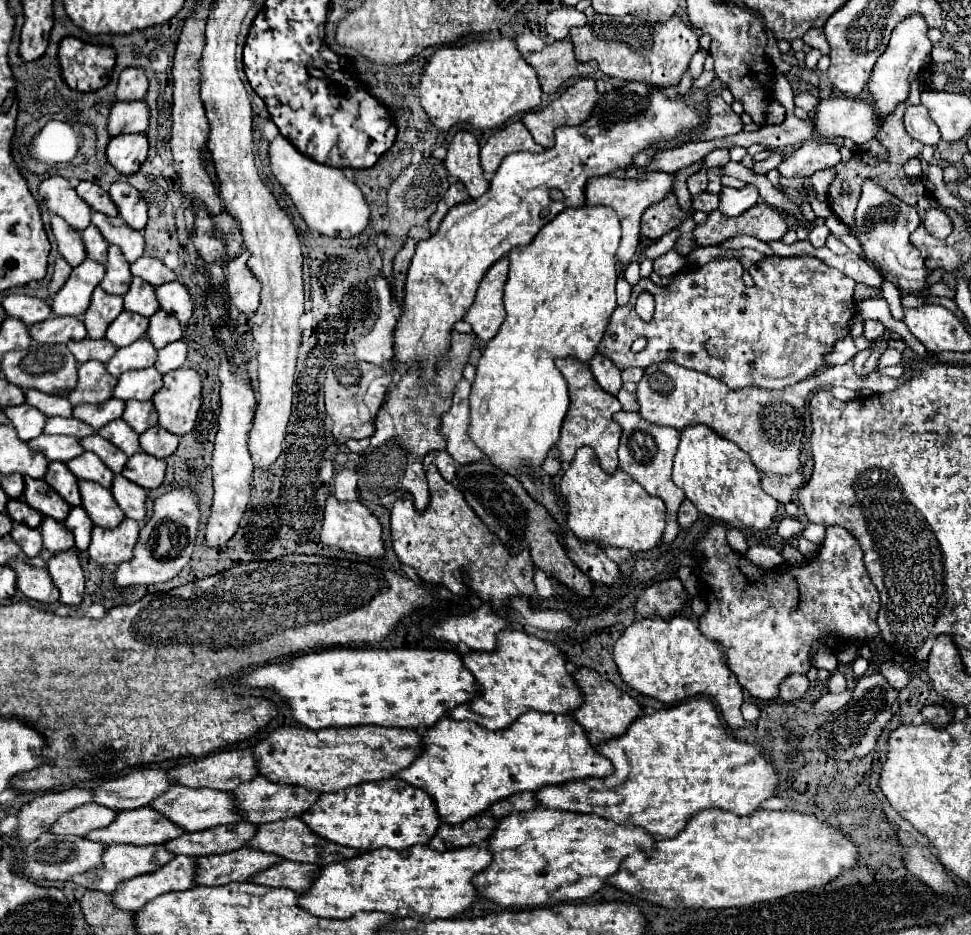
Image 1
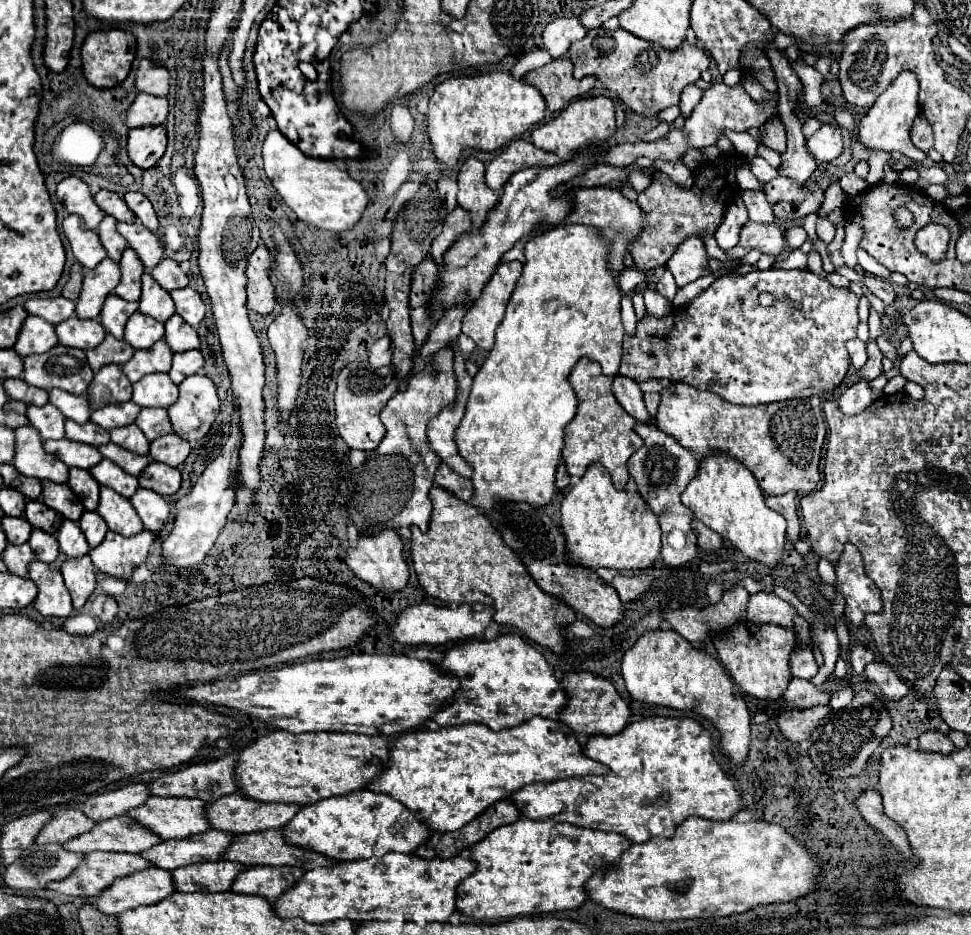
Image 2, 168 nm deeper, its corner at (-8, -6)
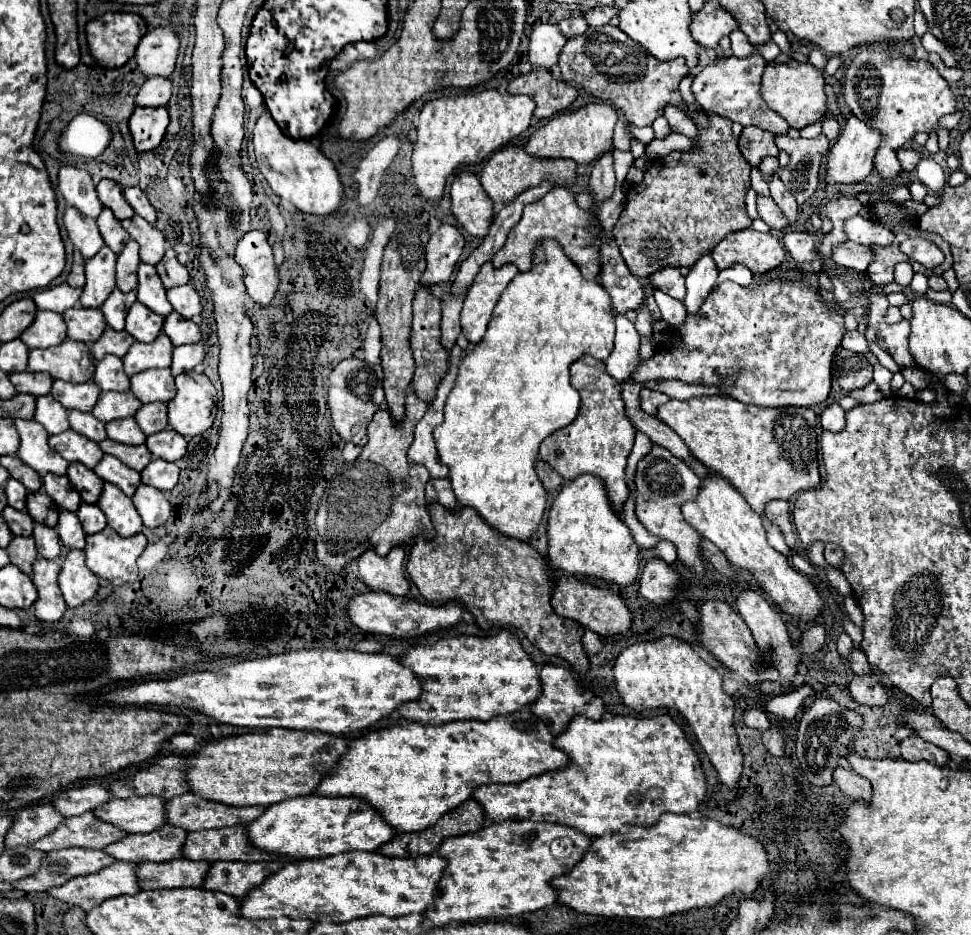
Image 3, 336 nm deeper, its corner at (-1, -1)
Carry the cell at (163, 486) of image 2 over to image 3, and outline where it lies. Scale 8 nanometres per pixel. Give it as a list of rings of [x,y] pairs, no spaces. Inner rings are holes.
[[[154,458],[142,472],[142,484],[148,484],[158,490],[172,490],[178,482],[178,466],[172,462],[164,462]]]

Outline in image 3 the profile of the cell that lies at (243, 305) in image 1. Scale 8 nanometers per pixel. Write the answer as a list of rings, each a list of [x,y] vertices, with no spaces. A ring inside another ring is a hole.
[[[260,230],[246,232],[236,246],[234,260],[244,270],[244,286],[248,296],[268,306],[278,290],[278,272],[274,268],[272,246]]]

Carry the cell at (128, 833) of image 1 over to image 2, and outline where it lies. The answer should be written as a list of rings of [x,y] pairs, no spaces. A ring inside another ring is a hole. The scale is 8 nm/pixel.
[[[119,815],[115,819],[95,823],[91,831],[63,843],[63,849],[75,853],[91,853],[91,851],[139,853],[157,843],[161,843],[161,839],[153,835],[149,829],[145,829],[127,815]]]

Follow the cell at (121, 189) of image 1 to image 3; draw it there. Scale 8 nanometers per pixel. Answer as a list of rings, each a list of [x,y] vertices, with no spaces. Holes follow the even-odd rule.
[[[124,188],[124,198],[128,200],[128,204],[134,208],[134,212],[138,214],[138,216],[142,216],[146,222],[150,222],[150,224],[154,224],[154,220],[156,220],[156,210],[154,210],[154,206],[148,202],[148,198],[146,198],[146,194],[140,190],[140,188]]]

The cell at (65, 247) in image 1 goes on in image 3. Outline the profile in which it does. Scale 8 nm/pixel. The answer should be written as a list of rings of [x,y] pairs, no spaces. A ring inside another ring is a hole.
[[[66,208],[64,226],[68,230],[68,236],[74,244],[74,248],[80,250],[84,260],[92,258],[104,246],[104,240],[98,232],[96,220],[80,214],[76,208]]]

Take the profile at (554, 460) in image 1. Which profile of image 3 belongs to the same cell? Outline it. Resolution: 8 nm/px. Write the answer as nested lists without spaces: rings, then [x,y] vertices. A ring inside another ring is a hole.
[[[538,462],[536,464],[536,470],[538,470],[538,476],[540,476],[540,480],[542,480],[542,484],[546,486],[546,490],[556,490],[556,488],[560,488],[562,486],[562,476],[560,474],[556,474],[556,470],[550,466],[550,464],[546,464],[546,462]]]

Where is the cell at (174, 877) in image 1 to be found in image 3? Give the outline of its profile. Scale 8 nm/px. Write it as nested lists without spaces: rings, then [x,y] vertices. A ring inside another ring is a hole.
[[[116,862],[116,866],[108,866],[90,876],[80,876],[48,892],[66,904],[92,910],[108,898],[138,894],[140,884],[134,862]]]

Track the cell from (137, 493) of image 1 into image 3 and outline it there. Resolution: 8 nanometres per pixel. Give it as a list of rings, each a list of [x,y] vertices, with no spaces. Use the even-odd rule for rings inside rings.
[[[140,484],[132,496],[134,506],[144,522],[146,528],[158,528],[162,526],[172,512],[172,506],[168,504],[164,492],[152,488],[152,486],[144,486]]]

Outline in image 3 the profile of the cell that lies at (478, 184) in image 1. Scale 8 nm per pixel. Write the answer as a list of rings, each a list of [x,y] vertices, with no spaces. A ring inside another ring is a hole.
[[[462,170],[452,182],[452,212],[460,226],[472,236],[484,238],[492,218],[492,200],[484,192],[478,176]]]

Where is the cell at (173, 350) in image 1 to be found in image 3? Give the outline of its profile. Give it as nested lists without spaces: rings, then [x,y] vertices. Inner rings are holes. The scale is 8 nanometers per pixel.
[[[186,344],[186,346],[176,346],[174,356],[172,356],[172,374],[178,376],[182,372],[194,370],[196,364],[204,360],[204,348],[202,344]]]

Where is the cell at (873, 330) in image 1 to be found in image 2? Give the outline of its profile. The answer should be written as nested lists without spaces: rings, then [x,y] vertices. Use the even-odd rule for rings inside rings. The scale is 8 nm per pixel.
[[[869,341],[869,343],[867,343],[867,351],[869,351],[869,359],[867,359],[867,363],[865,363],[857,373],[863,375],[863,379],[871,381],[871,379],[875,379],[875,377],[879,377],[879,375],[883,373],[883,369],[881,369],[881,359],[883,359],[883,355],[881,355],[879,347],[875,345],[875,341]]]

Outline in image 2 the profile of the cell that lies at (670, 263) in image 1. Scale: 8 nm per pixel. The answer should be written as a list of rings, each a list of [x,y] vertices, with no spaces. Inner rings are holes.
[[[665,271],[665,275],[661,277],[661,281],[657,283],[657,291],[671,303],[673,301],[673,297],[675,297],[675,293],[677,293],[677,285],[675,285],[675,281],[673,281],[673,277],[671,277],[671,273],[667,273]]]

